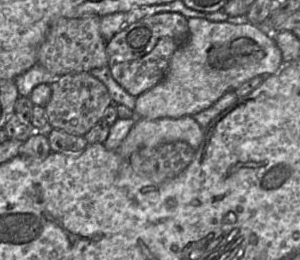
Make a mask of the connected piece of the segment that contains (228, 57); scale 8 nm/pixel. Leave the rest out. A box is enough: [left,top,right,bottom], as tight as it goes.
[136,18,284,120]

